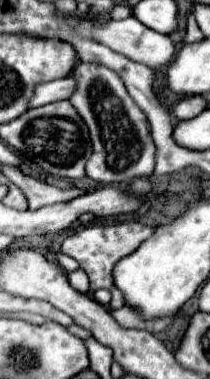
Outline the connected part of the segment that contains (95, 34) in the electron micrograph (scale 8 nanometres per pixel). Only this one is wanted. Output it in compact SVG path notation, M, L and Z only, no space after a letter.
M128 17L128 19L122 19L122 21L110 21L110 23L94 23L90 19L84 19L78 25L78 33L82 37L88 37L92 41L98 41L98 43L110 47L116 53L126 55L128 59L132 59L136 63L148 65L152 69L168 65L172 61L172 57L174 57L174 51L176 51L174 43L172 43L172 39L168 35L162 35L162 33L156 33L156 31L144 27L136 17Z

